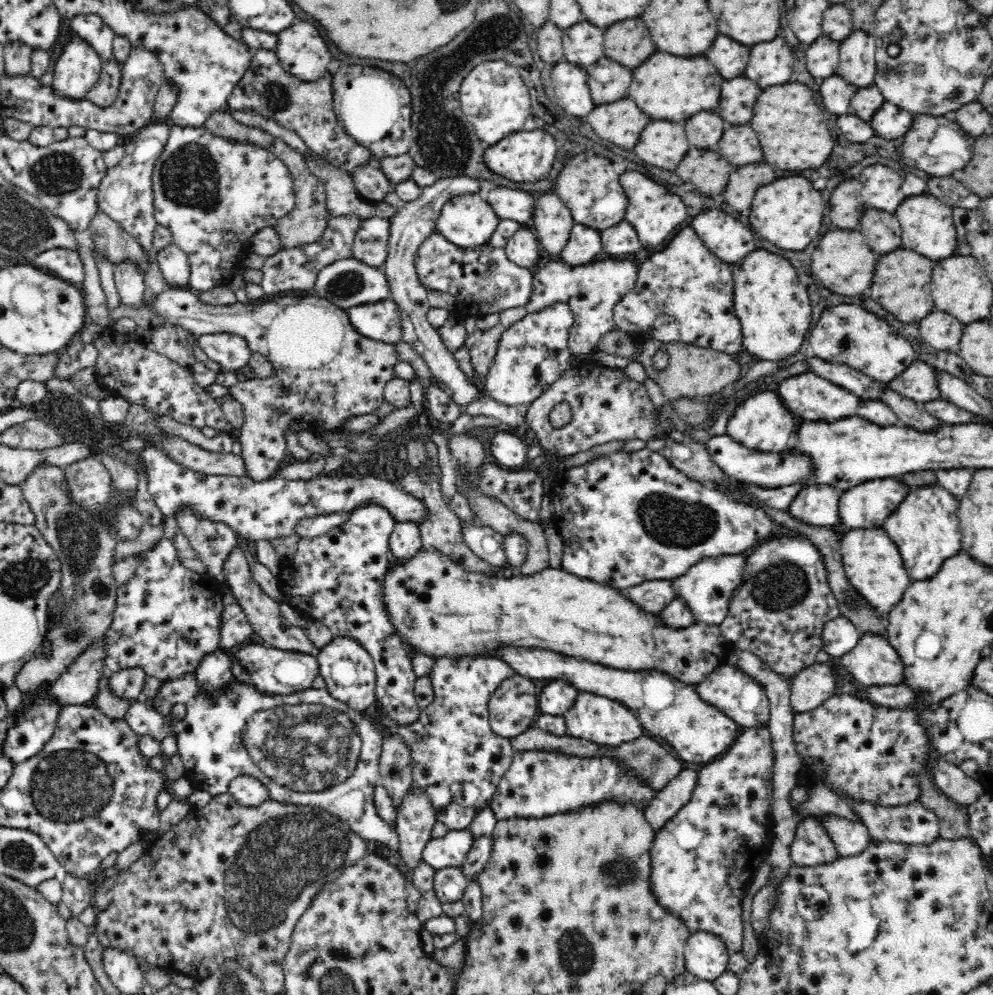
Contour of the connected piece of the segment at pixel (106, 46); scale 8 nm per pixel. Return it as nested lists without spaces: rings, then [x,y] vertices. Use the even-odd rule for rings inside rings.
[[[80,14],[67,21],[73,33],[88,42],[102,60],[113,58],[114,29],[96,14]]]

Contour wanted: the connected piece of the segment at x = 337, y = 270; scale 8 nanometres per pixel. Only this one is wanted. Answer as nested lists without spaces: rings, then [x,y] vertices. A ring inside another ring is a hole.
[[[353,257],[340,259],[320,271],[314,285],[314,292],[317,297],[328,300],[343,309],[384,301],[391,295],[391,289],[383,270],[382,266],[368,266],[355,261]]]

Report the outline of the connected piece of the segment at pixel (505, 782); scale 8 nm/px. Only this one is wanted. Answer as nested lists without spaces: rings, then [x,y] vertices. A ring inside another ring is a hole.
[[[522,750],[512,757],[511,766],[500,779],[489,807],[499,821],[542,818],[600,804],[604,800],[633,800],[645,809],[654,793],[652,788],[636,781],[630,771],[621,770],[615,760],[608,757],[584,758],[556,751]]]

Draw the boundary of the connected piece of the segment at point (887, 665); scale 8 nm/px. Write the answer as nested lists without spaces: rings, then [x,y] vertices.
[[[862,635],[852,650],[840,657],[840,662],[864,689],[905,684],[907,679],[901,656],[882,635]]]

